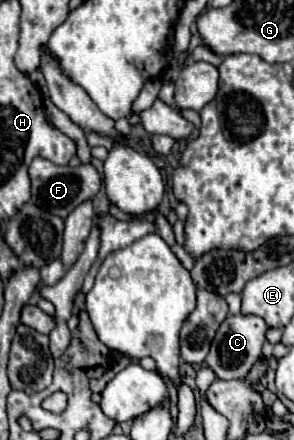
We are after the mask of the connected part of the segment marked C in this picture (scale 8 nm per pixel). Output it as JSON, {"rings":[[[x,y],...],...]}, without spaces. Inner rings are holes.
{"rings":[[[227,314],[227,318],[223,320],[223,324],[217,330],[217,336],[211,344],[211,352],[205,360],[205,364],[217,374],[217,378],[223,378],[223,380],[245,376],[261,354],[261,348],[265,342],[265,332],[267,332],[267,324],[259,316]]]}

